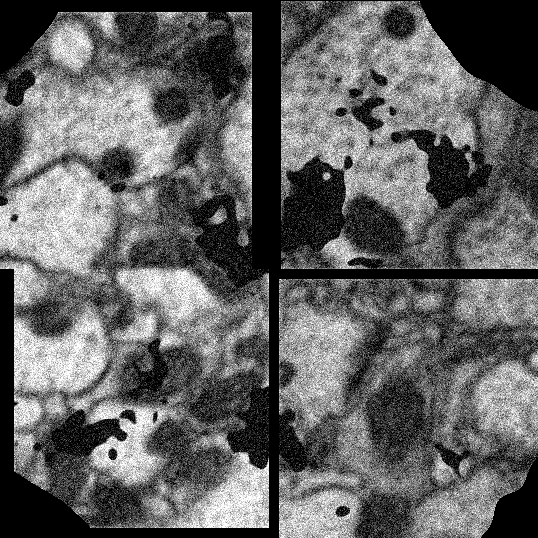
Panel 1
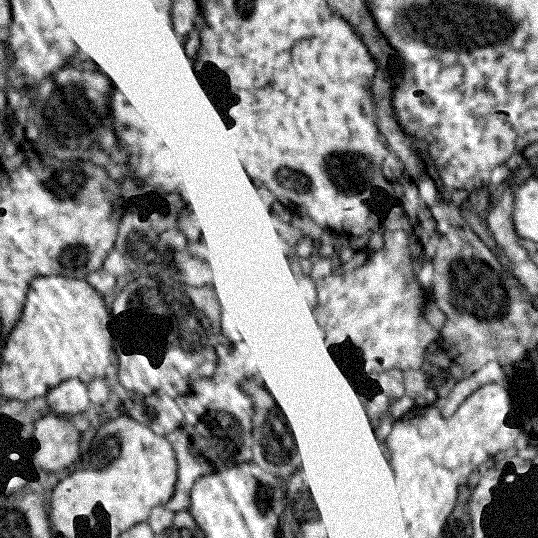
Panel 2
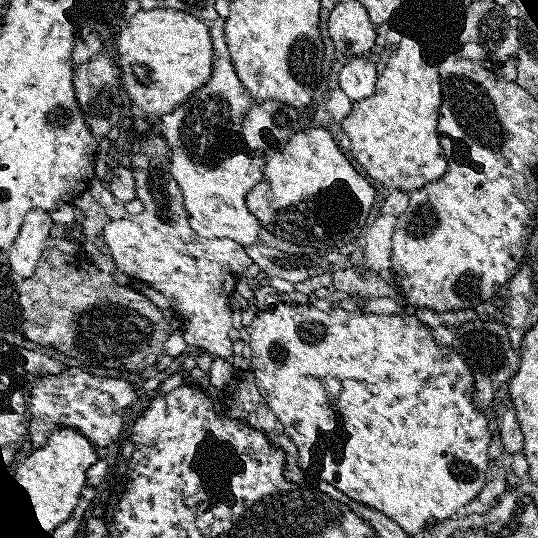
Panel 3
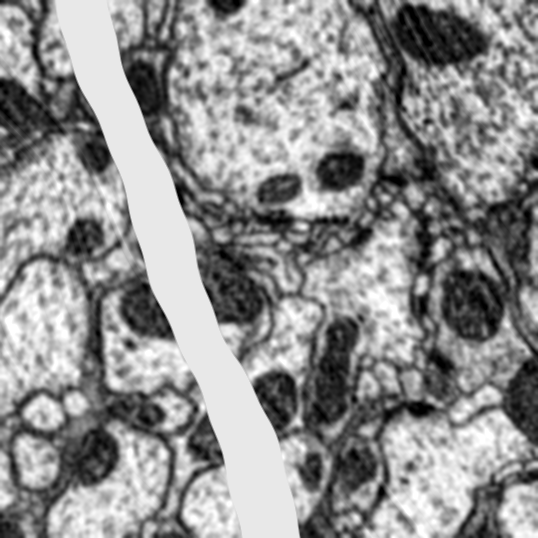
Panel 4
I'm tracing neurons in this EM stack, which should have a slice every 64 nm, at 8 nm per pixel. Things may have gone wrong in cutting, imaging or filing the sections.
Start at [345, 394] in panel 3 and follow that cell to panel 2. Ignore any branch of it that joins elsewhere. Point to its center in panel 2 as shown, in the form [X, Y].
[280, 86]

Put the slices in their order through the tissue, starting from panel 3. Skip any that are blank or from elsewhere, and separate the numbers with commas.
3, 4, 2, 1

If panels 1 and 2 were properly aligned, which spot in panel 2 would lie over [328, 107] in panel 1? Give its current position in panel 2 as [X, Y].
[246, 110]

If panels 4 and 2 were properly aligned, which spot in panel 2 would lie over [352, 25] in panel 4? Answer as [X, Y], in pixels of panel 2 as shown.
[329, 27]

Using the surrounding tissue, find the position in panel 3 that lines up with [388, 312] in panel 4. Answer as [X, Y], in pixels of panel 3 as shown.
[156, 263]

